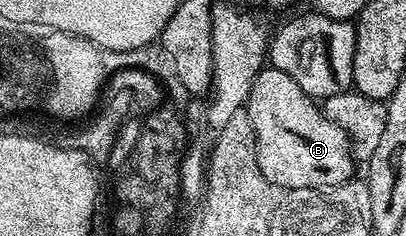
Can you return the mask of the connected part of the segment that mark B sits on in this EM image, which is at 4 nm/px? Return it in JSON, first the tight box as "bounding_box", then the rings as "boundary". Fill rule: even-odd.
{"bounding_box":[246,65,354,188],"boundary":[[[271,65],[261,67],[246,106],[257,139],[257,163],[273,188],[332,188],[353,178],[354,158],[348,135],[327,118],[317,100],[304,92],[294,77]]]}

